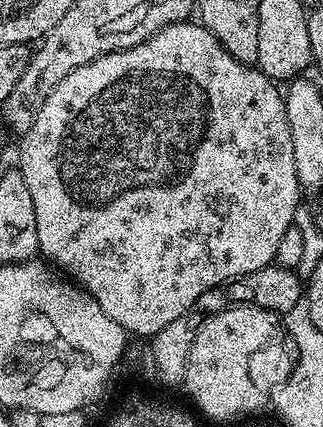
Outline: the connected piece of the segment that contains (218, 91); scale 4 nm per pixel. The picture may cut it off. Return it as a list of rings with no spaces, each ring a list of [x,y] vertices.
[[[196,20],[175,22],[134,48],[119,50],[82,68],[74,68],[74,72],[70,72],[70,76],[66,76],[66,80],[62,80],[50,96],[46,96],[46,104],[42,104],[38,116],[34,116],[34,124],[30,124],[19,142],[18,169],[22,180],[26,180],[26,188],[30,188],[30,200],[34,200],[39,253],[45,254],[43,257],[57,271],[65,270],[60,272],[98,300],[102,312],[106,312],[106,316],[110,316],[110,320],[114,320],[114,324],[121,326],[129,335],[151,336],[162,332],[166,324],[187,314],[197,305],[196,301],[215,286],[223,287],[233,278],[241,278],[250,272],[258,272],[258,268],[273,265],[278,244],[286,230],[293,226],[296,207],[302,202],[302,191],[294,168],[290,120],[286,120],[281,87],[255,65],[234,60],[219,40]]]

